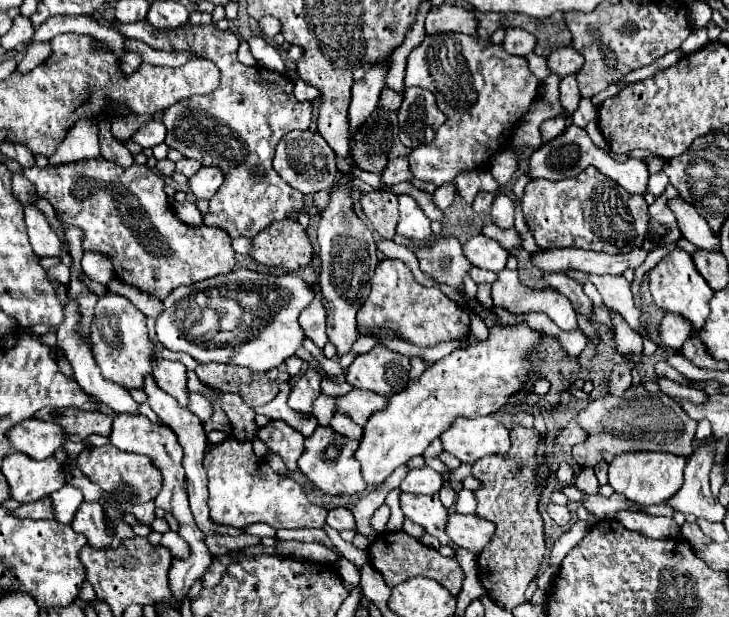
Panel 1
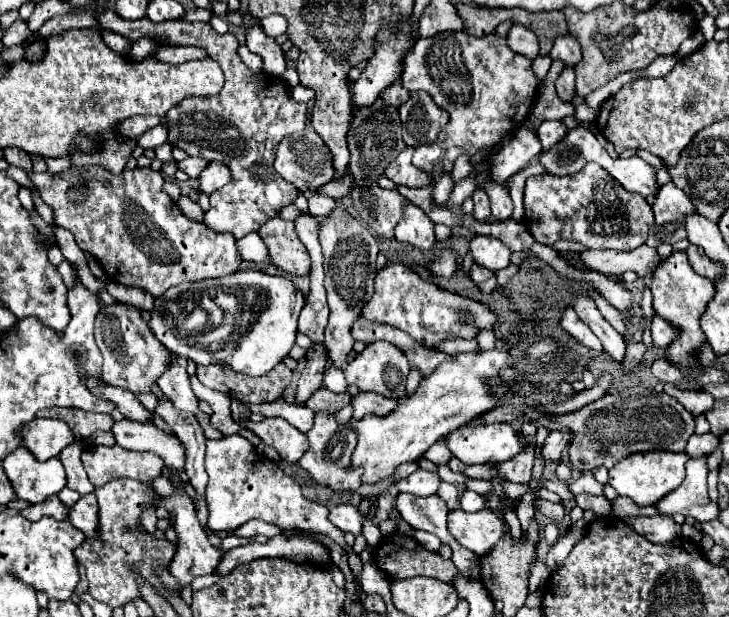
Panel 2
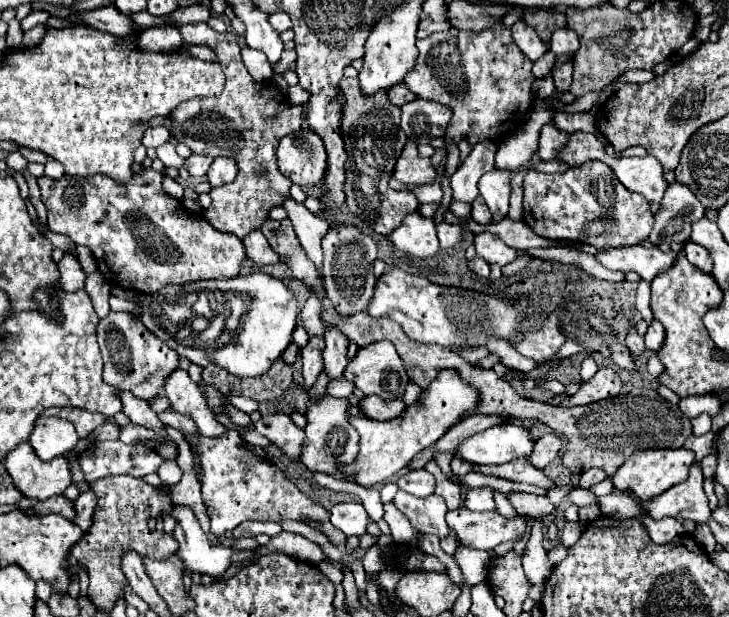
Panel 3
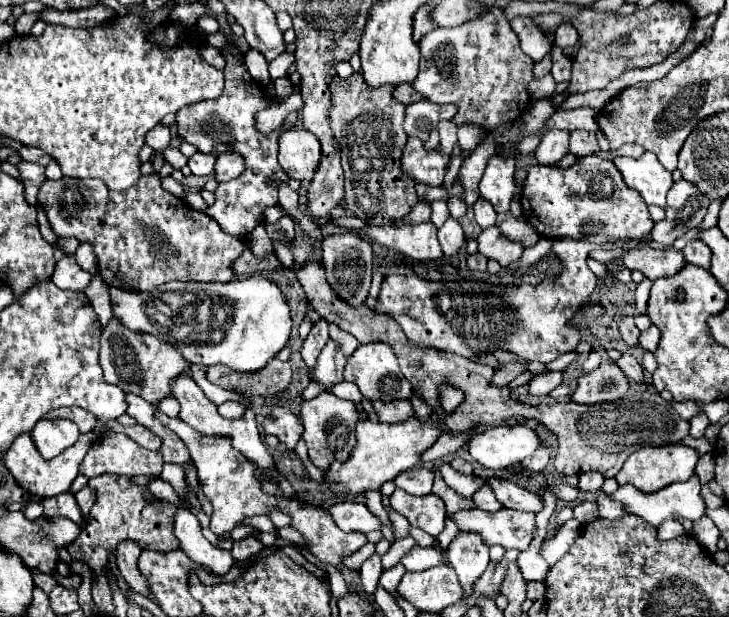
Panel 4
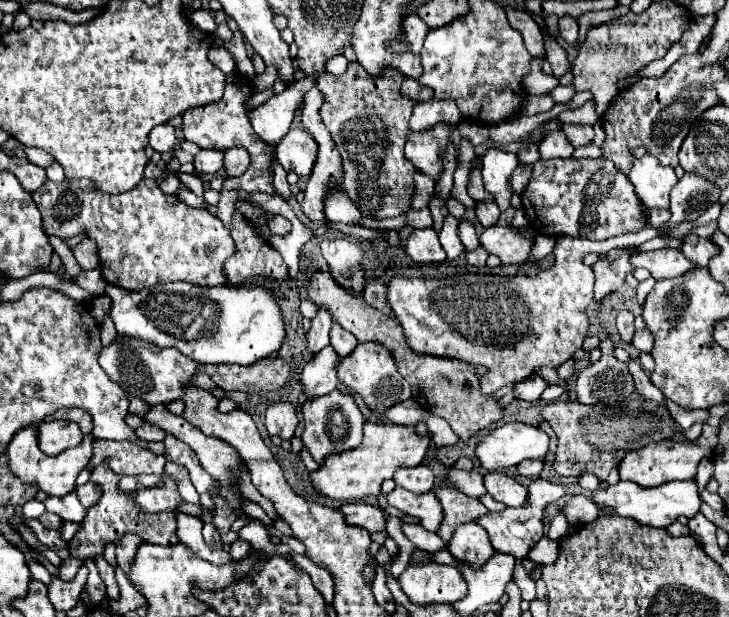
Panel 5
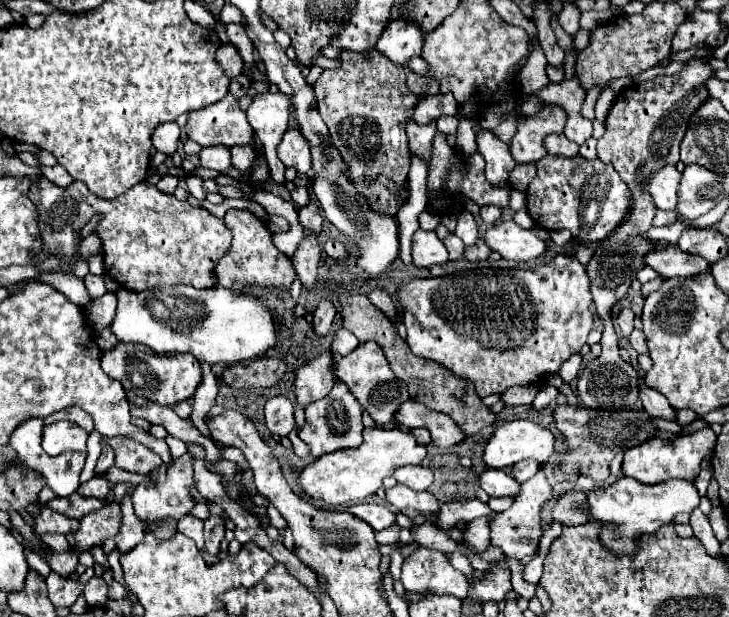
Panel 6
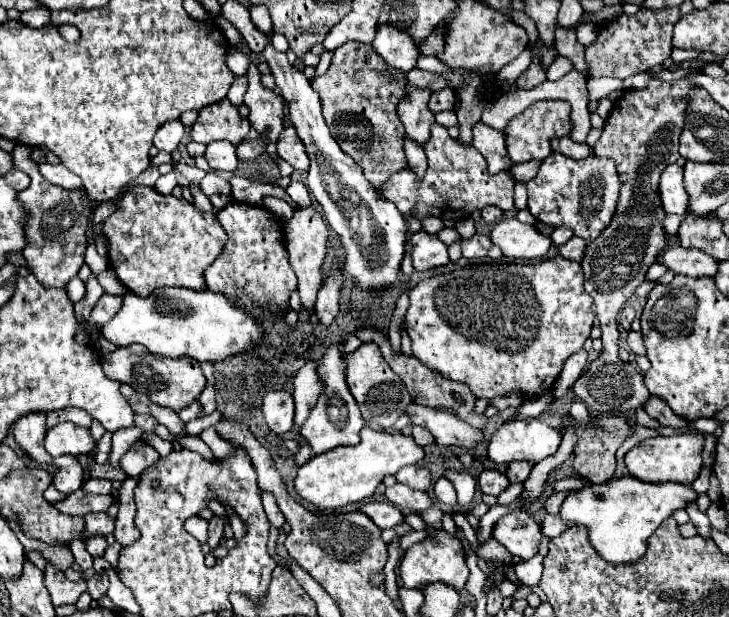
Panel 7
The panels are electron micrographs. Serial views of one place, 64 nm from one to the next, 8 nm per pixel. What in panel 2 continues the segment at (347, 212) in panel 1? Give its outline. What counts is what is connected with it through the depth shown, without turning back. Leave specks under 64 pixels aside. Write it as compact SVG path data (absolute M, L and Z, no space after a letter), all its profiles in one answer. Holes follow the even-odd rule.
M342 204L334 206L334 210L322 218L320 224L320 244L324 252L324 286L328 292L330 318L326 326L326 348L330 352L332 364L342 368L346 364L346 356L354 346L354 338L350 334L354 320L360 316L362 306L370 300L374 292L374 276L376 276L376 254L378 242L376 238L356 220L352 218Z

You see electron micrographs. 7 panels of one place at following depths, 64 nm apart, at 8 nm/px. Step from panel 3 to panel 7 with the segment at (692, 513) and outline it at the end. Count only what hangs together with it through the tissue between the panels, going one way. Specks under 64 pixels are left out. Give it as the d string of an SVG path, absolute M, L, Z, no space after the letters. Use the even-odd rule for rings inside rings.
M624 476L604 484L592 484L582 488L564 500L558 516L546 514L542 534L556 538L574 524L584 524L590 532L590 540L598 554L608 562L636 562L646 552L646 540L654 530L672 516L676 510L684 510L696 502L698 494L688 484L646 484L634 476Z

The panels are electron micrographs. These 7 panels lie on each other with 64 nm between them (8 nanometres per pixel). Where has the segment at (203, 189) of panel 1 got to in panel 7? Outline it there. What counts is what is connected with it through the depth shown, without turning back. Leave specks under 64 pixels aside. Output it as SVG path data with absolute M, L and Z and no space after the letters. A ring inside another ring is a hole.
M260 136L256 140L244 140L242 144L236 146L236 150L238 150L238 160L240 162L252 162L266 150L266 138Z

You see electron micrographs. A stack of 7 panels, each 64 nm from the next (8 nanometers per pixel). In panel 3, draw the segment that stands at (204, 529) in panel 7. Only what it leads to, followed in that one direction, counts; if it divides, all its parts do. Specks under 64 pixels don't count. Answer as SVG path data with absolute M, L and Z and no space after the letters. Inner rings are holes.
M174 504L172 516L176 518L174 538L180 544L176 554L182 560L184 570L192 574L208 574L208 576L224 574L226 568L230 566L232 550L226 546L210 544L190 506Z

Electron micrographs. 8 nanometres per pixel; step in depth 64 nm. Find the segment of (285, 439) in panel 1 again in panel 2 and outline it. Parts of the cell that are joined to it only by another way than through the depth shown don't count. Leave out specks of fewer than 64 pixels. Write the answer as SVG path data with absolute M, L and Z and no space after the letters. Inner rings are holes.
M266 418L264 422L258 422L258 424L248 422L246 428L252 430L264 444L272 446L288 464L294 464L296 460L300 460L308 448L306 434L296 430L284 418Z

